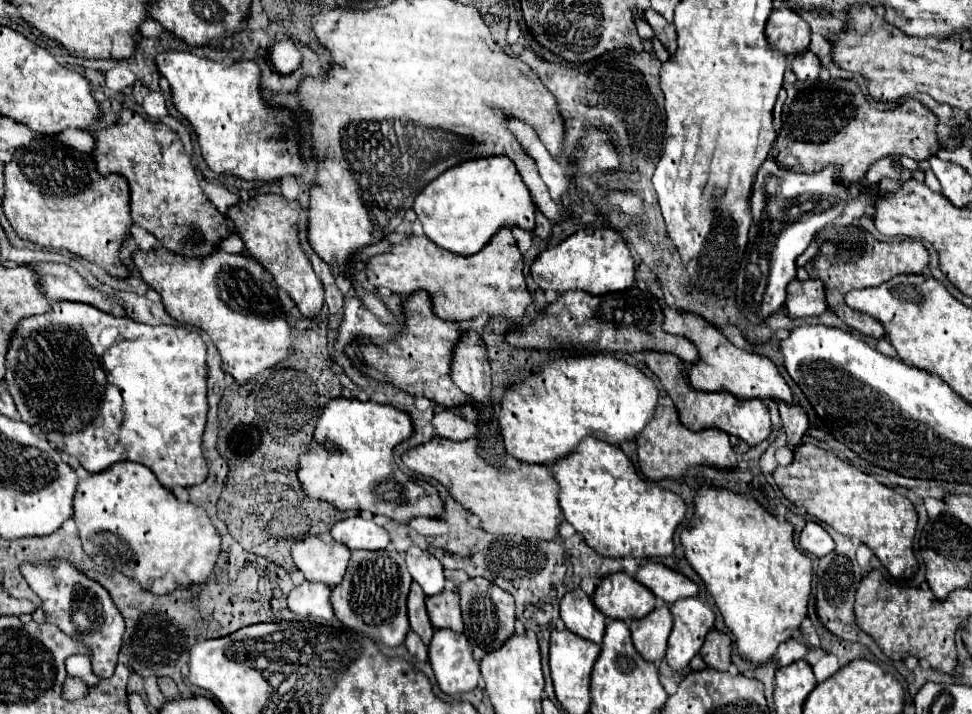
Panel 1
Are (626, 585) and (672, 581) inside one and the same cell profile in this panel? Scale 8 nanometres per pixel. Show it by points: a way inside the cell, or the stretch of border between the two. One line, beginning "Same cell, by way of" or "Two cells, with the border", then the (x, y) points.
Two cells, with the border (633, 576), (638, 582), (640, 582), (640, 584), (643, 584), (644, 586), (646, 586), (646, 588), (649, 588), (657, 596), (657, 598)

